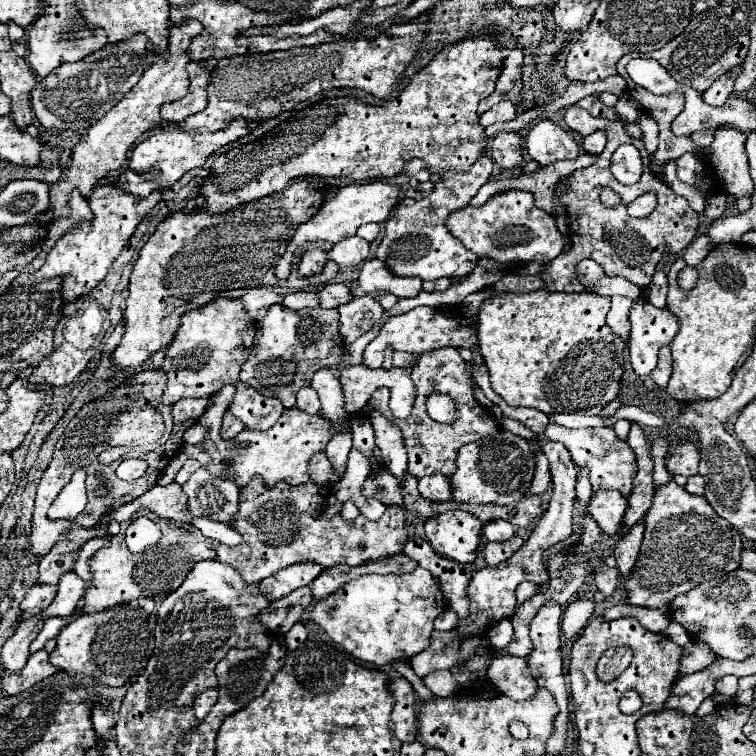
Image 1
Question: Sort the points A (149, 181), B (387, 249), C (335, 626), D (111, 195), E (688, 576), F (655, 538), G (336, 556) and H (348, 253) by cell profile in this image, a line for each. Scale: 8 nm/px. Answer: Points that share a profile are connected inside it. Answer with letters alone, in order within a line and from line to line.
A
B
C
D
E F
G
H

